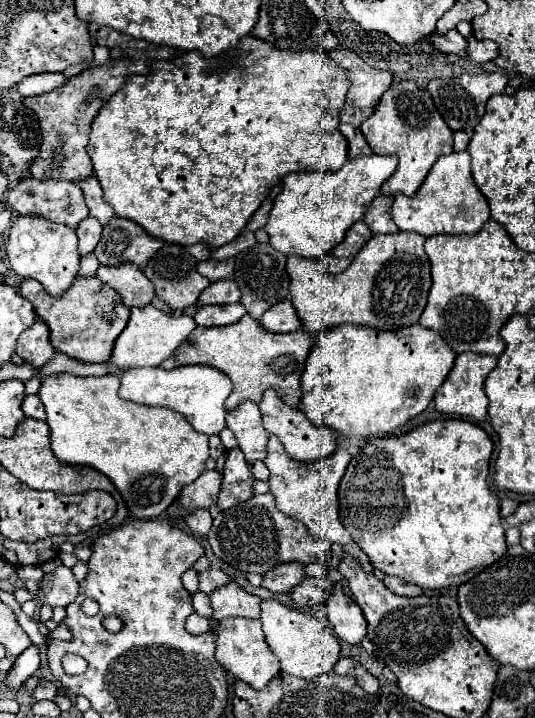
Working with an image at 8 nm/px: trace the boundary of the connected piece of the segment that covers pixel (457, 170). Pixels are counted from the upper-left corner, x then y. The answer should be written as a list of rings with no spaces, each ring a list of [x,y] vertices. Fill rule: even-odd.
[[[451,153],[441,157],[425,177],[423,185],[413,197],[395,195],[393,221],[401,231],[413,231],[423,237],[429,235],[475,235],[489,221],[489,205],[475,187],[469,167],[469,153]]]

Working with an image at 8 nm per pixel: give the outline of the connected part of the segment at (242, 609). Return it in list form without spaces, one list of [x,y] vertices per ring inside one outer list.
[[[227,583],[219,591],[211,593],[211,607],[213,607],[213,619],[219,623],[229,617],[247,617],[247,619],[259,619],[259,605],[261,599],[243,591],[235,583]]]

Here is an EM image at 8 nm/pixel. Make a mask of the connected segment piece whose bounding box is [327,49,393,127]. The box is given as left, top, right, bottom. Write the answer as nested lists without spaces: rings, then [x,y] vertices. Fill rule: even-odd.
[[[333,49],[327,53],[349,79],[349,97],[341,111],[341,121],[359,127],[369,115],[373,115],[379,99],[391,87],[393,75],[367,65],[355,51]]]

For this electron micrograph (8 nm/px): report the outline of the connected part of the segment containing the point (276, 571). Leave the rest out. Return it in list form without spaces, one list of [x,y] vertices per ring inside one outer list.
[[[283,563],[279,567],[273,567],[265,575],[261,587],[271,593],[291,593],[291,589],[297,587],[301,579],[305,579],[305,571],[301,563]]]

